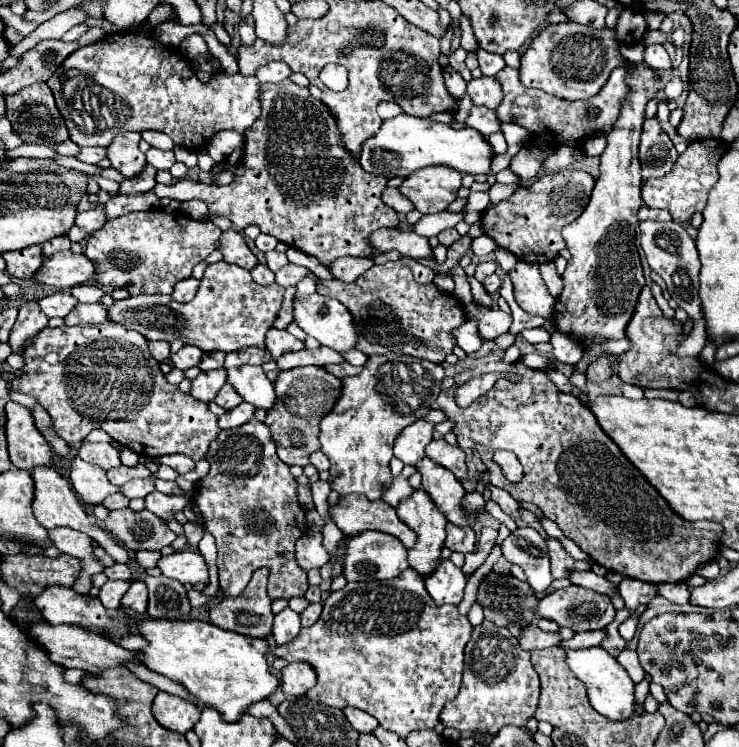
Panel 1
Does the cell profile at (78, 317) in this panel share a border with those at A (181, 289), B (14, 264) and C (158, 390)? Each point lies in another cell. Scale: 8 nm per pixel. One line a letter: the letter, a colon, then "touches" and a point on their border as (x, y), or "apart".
A: apart
B: apart
C: touches (86, 324)

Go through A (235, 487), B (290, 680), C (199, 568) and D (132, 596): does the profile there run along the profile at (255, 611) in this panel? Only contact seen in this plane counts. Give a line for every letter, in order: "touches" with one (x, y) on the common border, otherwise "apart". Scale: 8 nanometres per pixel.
A: touches (249, 581)
B: apart
C: apart
D: apart

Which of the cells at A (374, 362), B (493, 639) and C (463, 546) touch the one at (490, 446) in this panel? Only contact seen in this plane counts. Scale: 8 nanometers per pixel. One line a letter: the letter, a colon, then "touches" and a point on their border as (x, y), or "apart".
A: touches (435, 399)
B: apart
C: apart

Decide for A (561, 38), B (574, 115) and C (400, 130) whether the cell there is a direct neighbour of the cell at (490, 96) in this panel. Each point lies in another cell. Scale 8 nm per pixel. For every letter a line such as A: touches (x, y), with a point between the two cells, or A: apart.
A: apart
B: touches (501, 89)
C: apart

